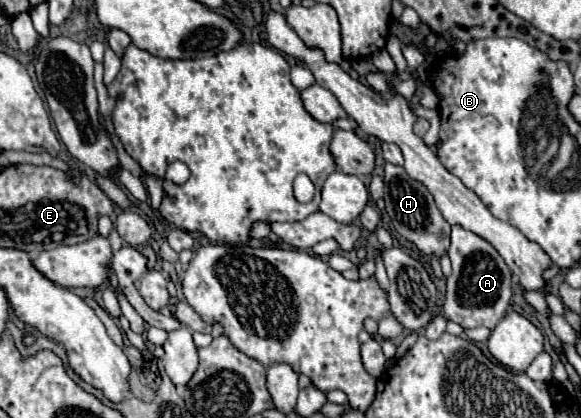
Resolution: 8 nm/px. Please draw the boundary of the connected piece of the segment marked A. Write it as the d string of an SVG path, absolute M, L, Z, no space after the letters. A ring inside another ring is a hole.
M457 225L451 227L449 259L453 271L447 277L443 303L445 319L459 323L463 329L477 325L493 329L505 317L513 295L513 273L509 271L507 263L501 259L501 255L489 241Z

